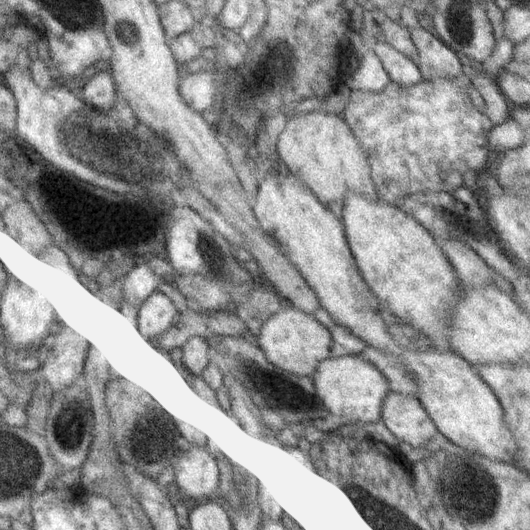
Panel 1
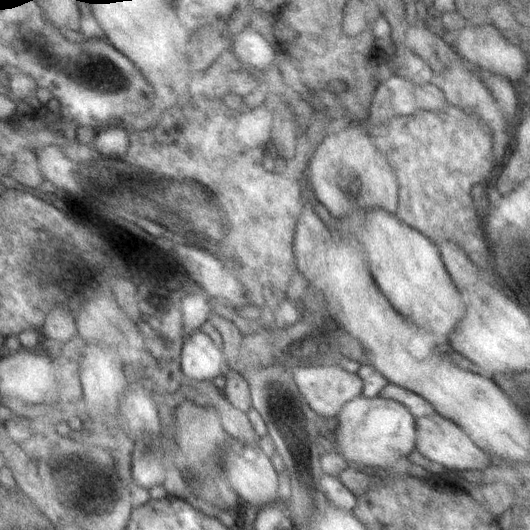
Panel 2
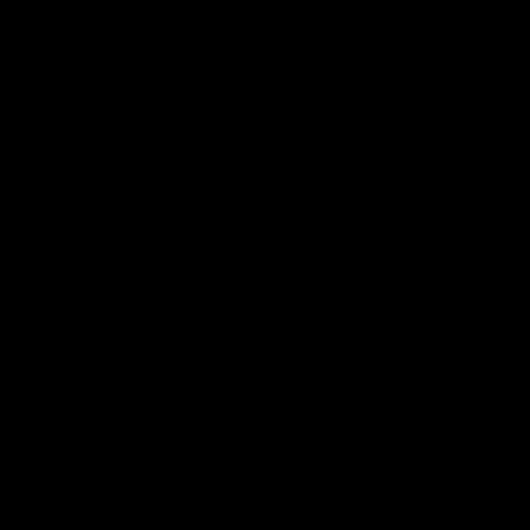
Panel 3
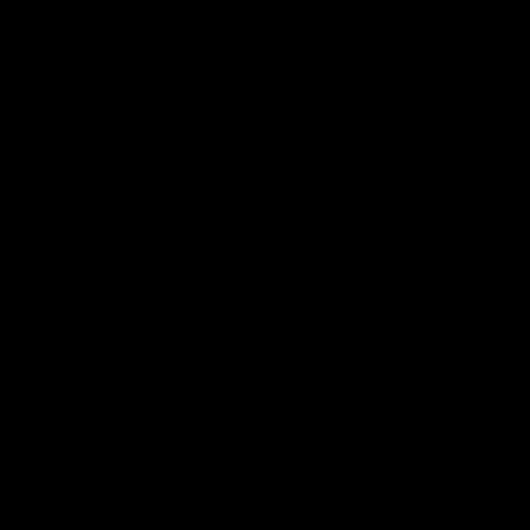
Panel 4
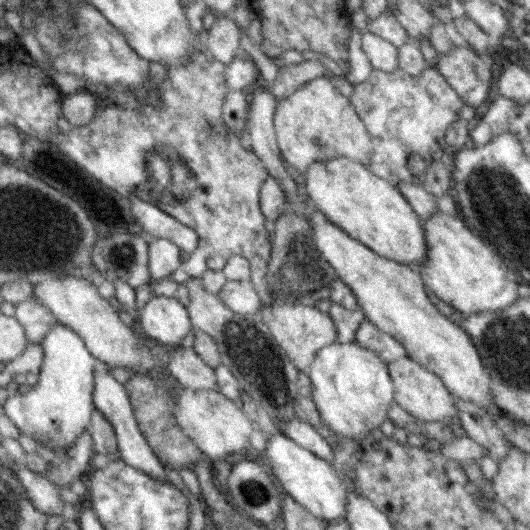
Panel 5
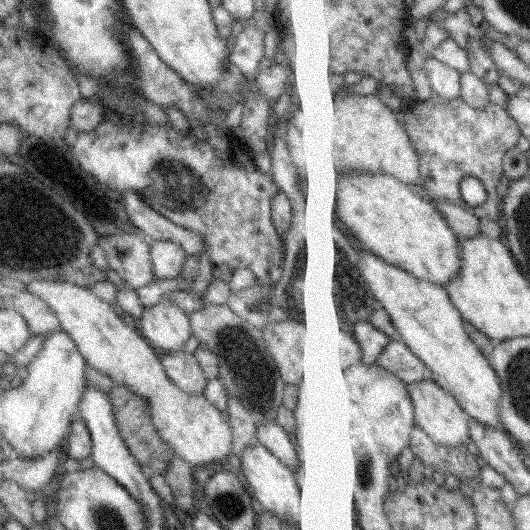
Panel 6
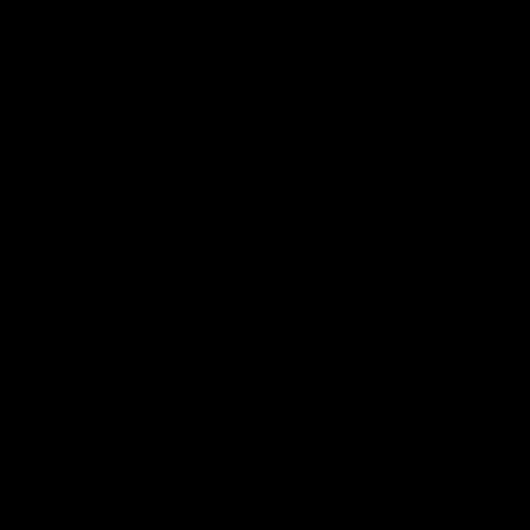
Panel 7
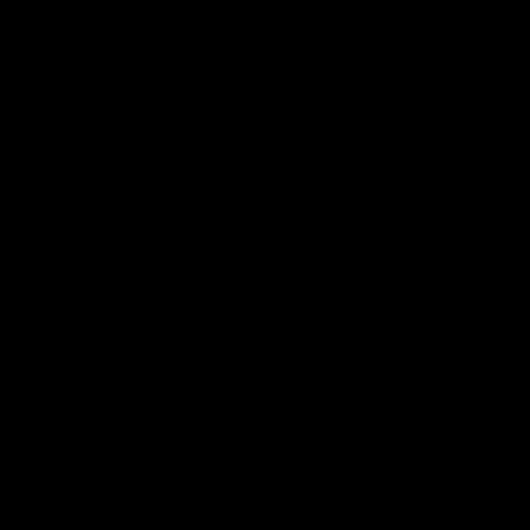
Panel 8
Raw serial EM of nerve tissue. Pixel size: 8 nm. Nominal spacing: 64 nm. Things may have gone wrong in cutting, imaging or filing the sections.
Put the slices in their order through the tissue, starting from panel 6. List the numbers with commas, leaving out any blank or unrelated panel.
6, 5, 2, 1

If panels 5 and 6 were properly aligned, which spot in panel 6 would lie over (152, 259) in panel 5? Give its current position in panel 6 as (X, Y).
(154, 265)

